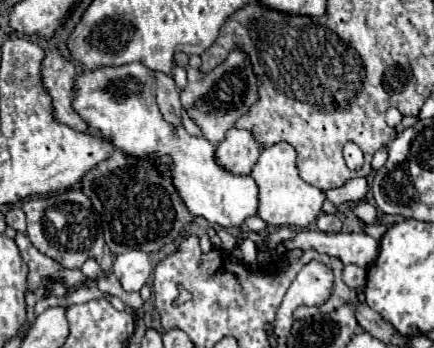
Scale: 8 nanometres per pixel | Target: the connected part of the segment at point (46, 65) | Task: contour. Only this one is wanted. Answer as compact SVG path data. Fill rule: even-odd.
M57 48L47 50L41 62L41 82L51 96L53 118L61 124L71 126L77 132L89 132L89 126L81 116L71 108L73 100L73 82L75 82L75 64L71 58L65 58Z

